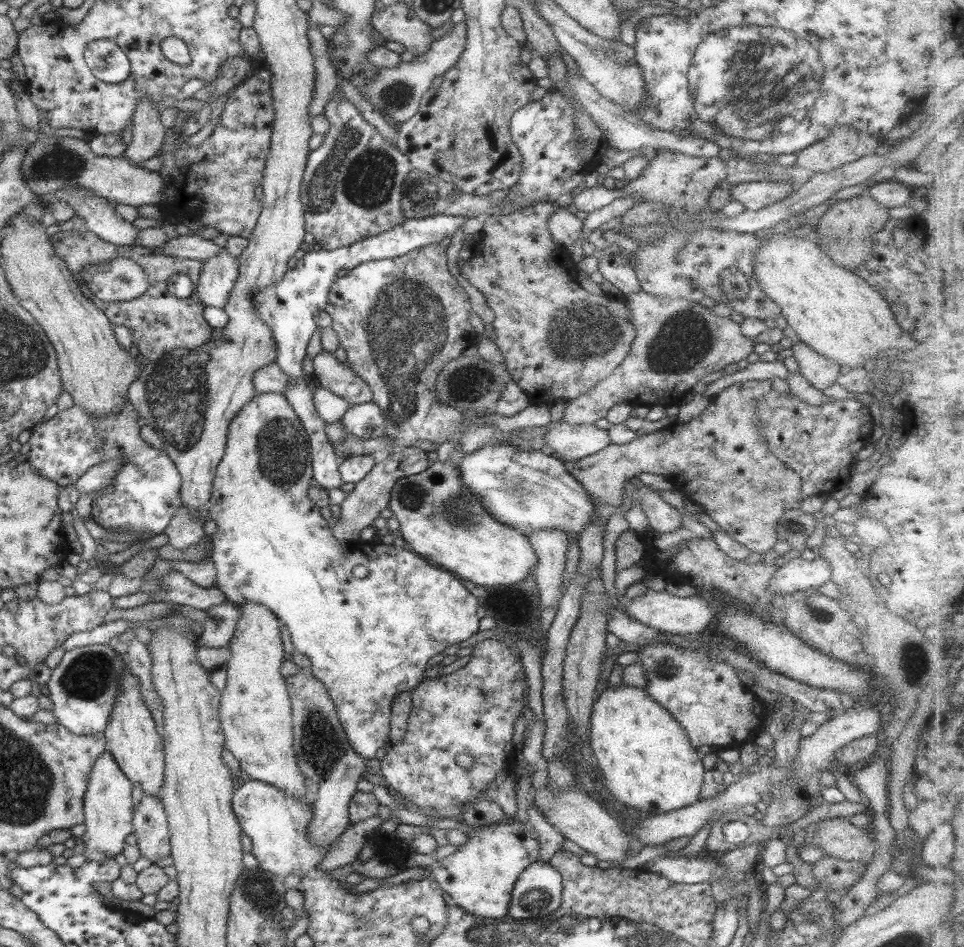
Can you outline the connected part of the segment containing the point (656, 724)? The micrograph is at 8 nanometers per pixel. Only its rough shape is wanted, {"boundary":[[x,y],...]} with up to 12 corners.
{"boundary":[[645,689],[596,697],[605,795],[648,819],[700,800],[701,752]]}

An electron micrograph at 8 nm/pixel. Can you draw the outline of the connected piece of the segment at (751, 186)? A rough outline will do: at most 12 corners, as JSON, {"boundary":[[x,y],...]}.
{"boundary":[[741,182],[731,198],[748,210],[780,202],[795,190],[792,183]]}

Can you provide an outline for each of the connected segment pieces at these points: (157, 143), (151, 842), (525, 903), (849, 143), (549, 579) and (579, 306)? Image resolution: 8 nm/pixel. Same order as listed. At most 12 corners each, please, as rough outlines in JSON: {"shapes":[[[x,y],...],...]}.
{"shapes":[[[148,97],[135,103],[124,157],[157,156],[168,129]],[[158,797],[134,806],[142,858],[171,856],[167,815]],[[533,862],[518,878],[511,918],[540,918],[562,901],[561,874]],[[850,126],[798,153],[814,173],[875,154],[878,138]],[[558,529],[533,530],[542,609],[557,608],[569,546]],[[482,217],[460,274],[530,405],[568,404],[636,338],[548,221]]]}

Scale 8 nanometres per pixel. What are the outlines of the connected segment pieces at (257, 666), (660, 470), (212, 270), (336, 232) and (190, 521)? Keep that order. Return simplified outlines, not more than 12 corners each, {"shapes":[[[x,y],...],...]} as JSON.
{"shapes":[[[255,602],[228,646],[219,719],[251,780],[308,800],[279,619]],[[770,380],[715,394],[688,424],[574,461],[588,495],[662,474],[766,554],[801,476],[769,450]],[[225,247],[205,260],[196,293],[205,307],[224,309],[240,260]],[[336,89],[300,200],[322,249],[401,225],[413,169]],[[180,507],[164,529],[168,545],[187,550],[204,538],[205,522]]]}

